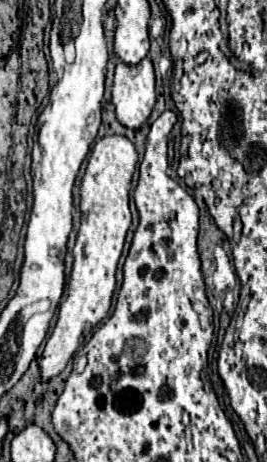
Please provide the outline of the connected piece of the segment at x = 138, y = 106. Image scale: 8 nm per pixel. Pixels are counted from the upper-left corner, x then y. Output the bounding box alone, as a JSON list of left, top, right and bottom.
[113,57,155,129]

